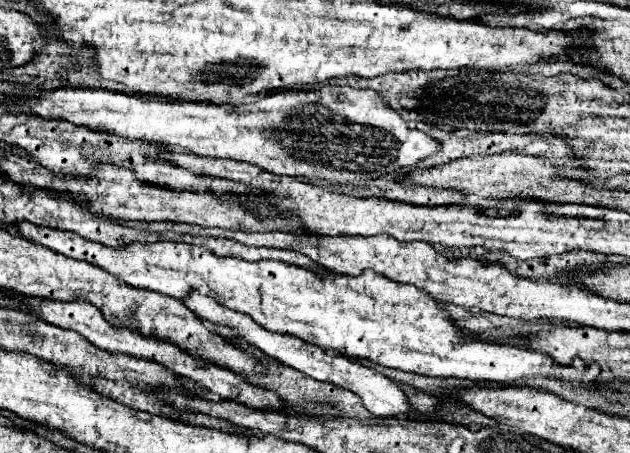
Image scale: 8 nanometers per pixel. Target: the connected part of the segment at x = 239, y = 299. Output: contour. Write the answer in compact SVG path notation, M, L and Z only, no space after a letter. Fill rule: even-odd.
M34 224L16 226L30 242L46 246L68 258L90 262L130 286L148 288L178 300L180 296L186 296L186 292L198 290L212 296L226 308L248 314L266 330L298 336L332 354L366 358L382 366L422 376L452 376L502 384L512 384L518 378L548 378L574 392L590 392L598 396L606 394L606 388L598 380L602 370L596 362L586 364L580 358L572 360L570 366L564 366L544 352L480 340L456 326L450 312L444 310L442 304L428 292L410 284L398 284L374 272L362 272L360 276L318 276L316 272L284 262L246 262L232 256L224 258L202 246L180 242L130 244L130 248L116 250L74 236L74 232L38 228Z

